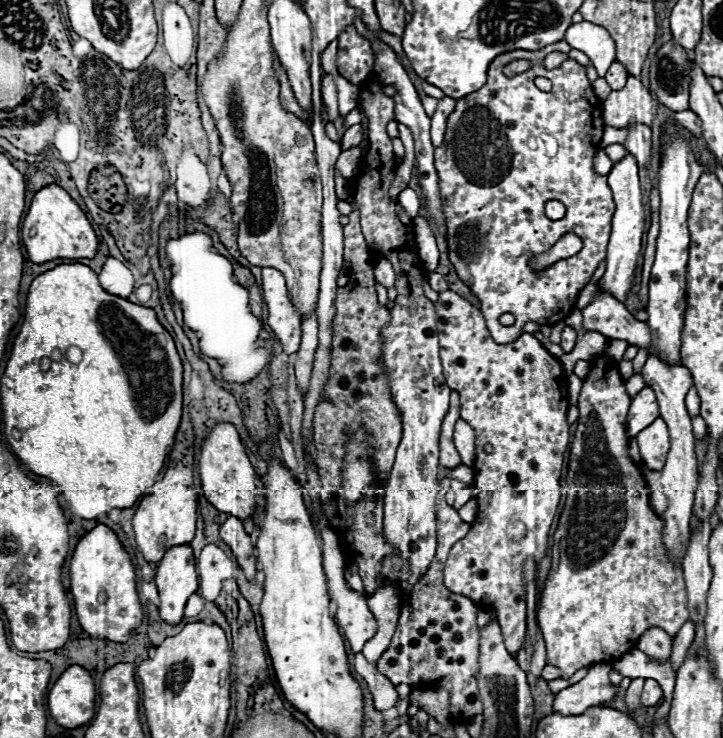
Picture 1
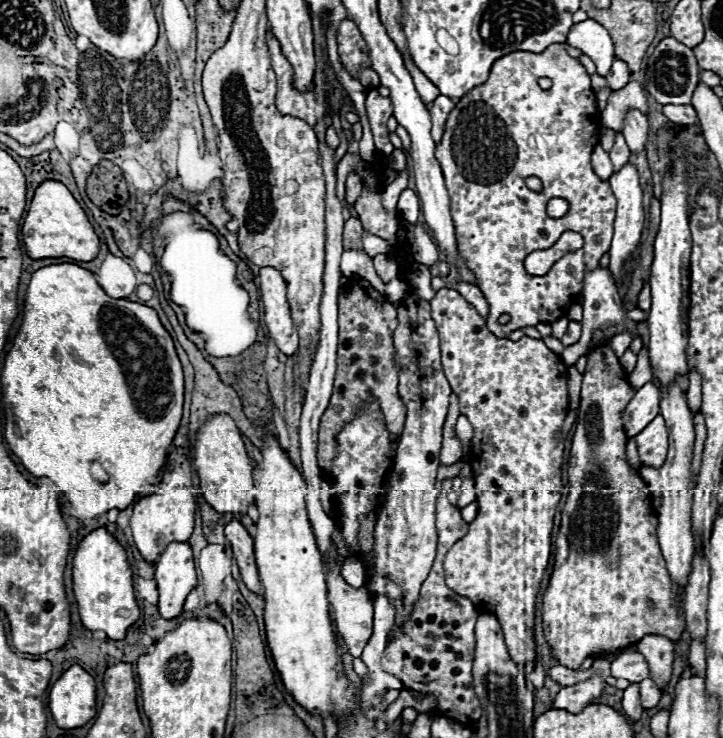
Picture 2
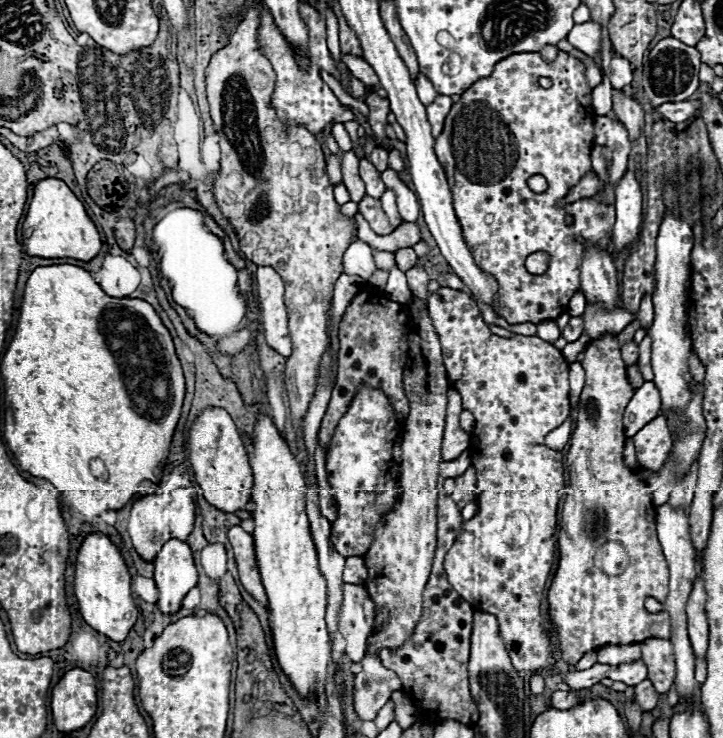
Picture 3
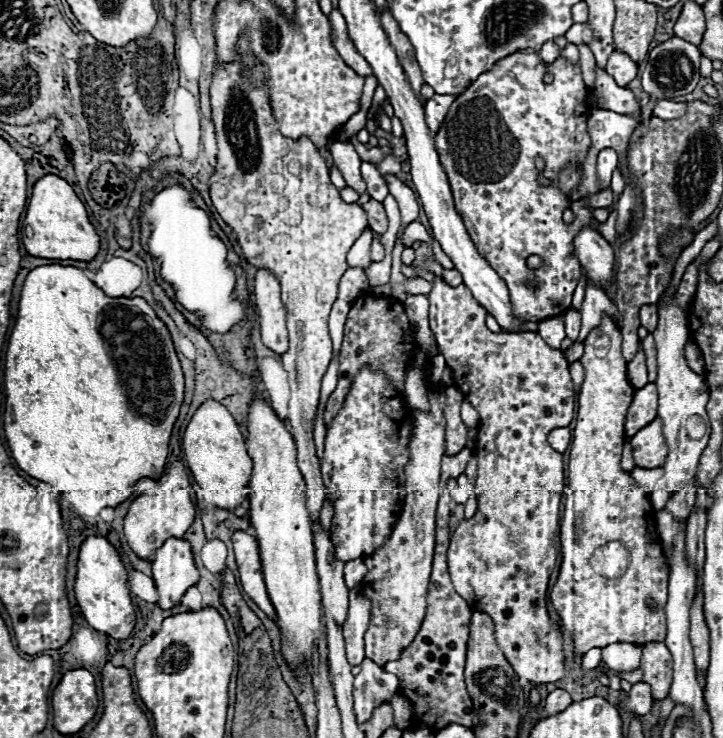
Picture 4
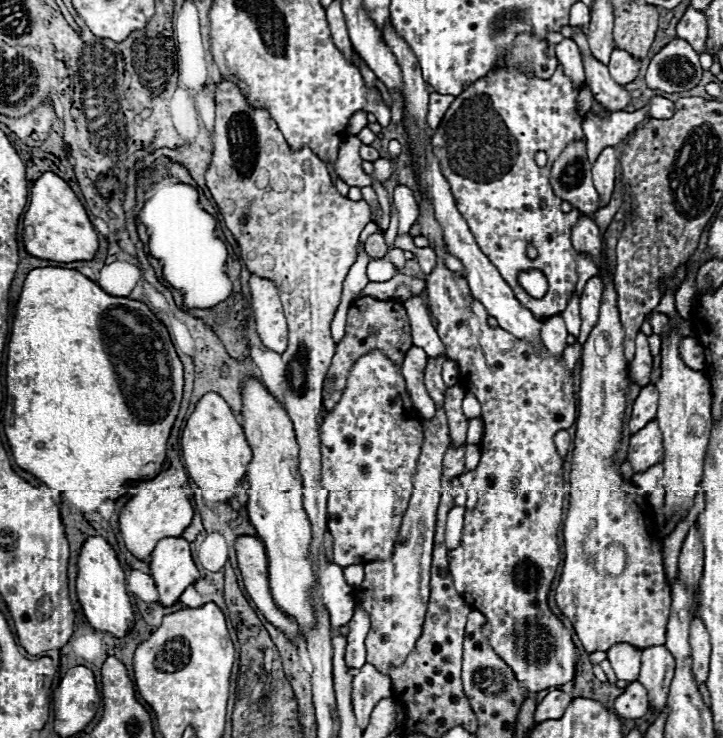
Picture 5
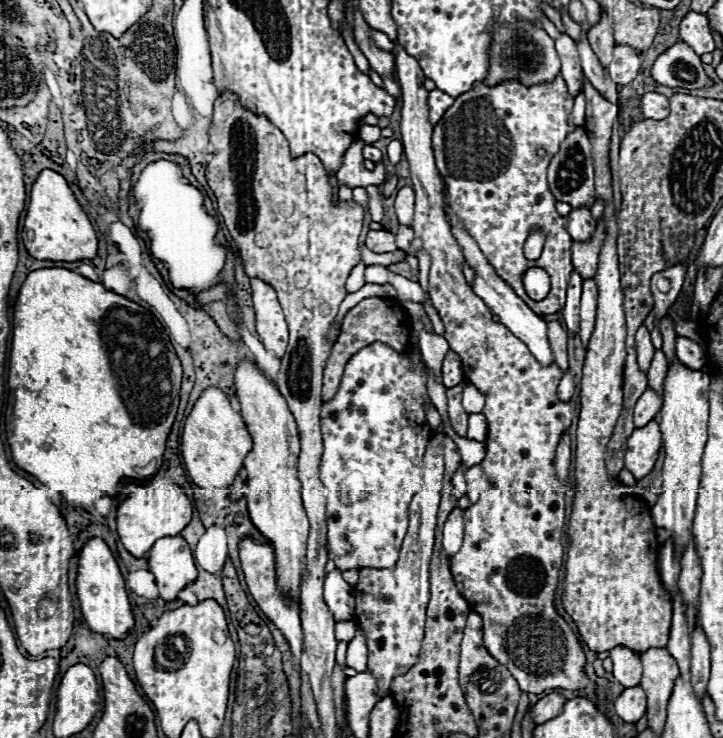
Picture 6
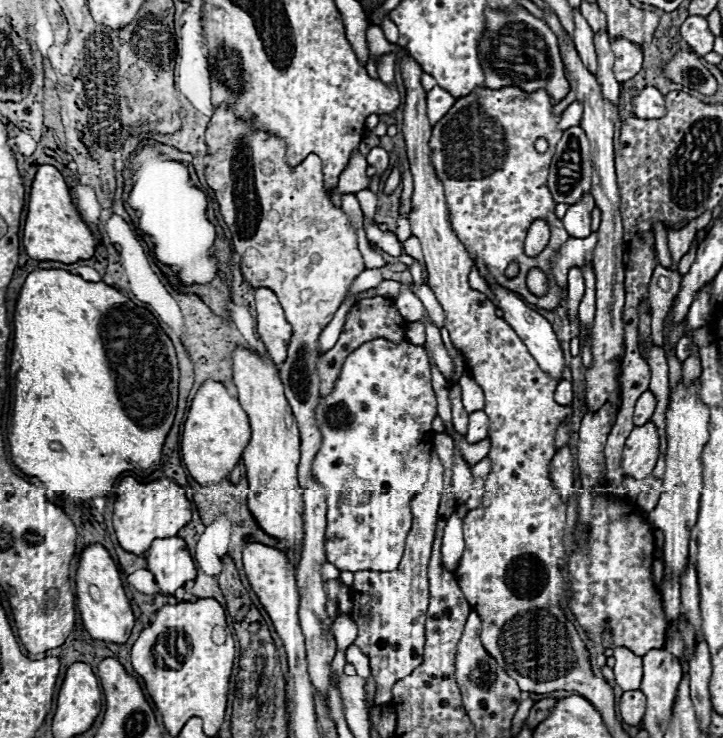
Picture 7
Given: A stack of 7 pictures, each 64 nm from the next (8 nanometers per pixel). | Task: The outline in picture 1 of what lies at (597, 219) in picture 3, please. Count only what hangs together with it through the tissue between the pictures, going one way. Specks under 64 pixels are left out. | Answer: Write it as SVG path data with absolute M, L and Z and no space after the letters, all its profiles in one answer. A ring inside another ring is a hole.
M556 42L542 50L512 50L494 58L488 66L486 84L466 98L456 100L456 110L448 116L444 142L434 152L434 168L438 172L446 220L448 258L460 280L478 296L482 304L480 312L484 314L486 326L498 344L510 344L520 338L526 322L554 326L566 320L576 308L580 290L590 282L592 274L606 258L614 200L606 184L606 176L594 172L594 156L604 130L602 104L586 78L586 68L574 58L564 60L560 68L554 70L540 66L546 54L568 54L570 50L572 48L566 46L566 42ZM512 60L530 60L532 68L516 74L514 78L506 78L502 70ZM536 76L548 76L552 80L552 90L540 92L534 86ZM548 200L558 200L566 206L566 216L562 220L546 218L544 204ZM568 232L582 240L582 250L576 256L546 266L544 270L532 270L528 260L536 254L548 252ZM502 314L514 314L516 322L512 326L502 326Z

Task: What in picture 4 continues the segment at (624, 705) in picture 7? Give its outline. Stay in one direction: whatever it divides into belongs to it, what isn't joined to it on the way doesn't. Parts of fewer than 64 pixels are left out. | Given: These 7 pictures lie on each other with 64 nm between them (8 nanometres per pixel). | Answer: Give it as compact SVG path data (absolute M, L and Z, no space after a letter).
M638 682L638 684L632 684L632 690L626 698L626 708L632 712L632 714L648 714L652 710L652 704L654 704L654 698L652 698L652 692L650 692L650 686L646 682Z

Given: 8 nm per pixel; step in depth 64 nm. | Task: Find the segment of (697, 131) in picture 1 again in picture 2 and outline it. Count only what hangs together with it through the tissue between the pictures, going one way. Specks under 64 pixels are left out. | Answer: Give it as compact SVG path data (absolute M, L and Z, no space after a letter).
M664 106L664 116L668 116L670 122L682 124L682 126L698 126L698 116L692 106Z

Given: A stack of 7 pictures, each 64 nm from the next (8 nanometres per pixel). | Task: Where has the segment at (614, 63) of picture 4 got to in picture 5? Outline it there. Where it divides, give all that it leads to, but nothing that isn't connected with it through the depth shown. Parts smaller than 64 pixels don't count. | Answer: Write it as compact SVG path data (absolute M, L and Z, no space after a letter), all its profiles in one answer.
M618 48L612 52L610 62L608 62L610 74L618 84L632 82L638 76L638 66L640 64L636 58L632 58L626 50L618 50Z

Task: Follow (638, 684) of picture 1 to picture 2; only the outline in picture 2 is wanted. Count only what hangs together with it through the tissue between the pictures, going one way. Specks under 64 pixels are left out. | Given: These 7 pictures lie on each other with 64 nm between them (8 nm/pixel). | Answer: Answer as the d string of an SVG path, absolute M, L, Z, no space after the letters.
M630 684L626 690L624 690L624 698L622 698L622 706L624 706L624 712L626 716L630 718L630 722L636 722L642 714L642 704L640 704L640 694L638 694L638 684Z

